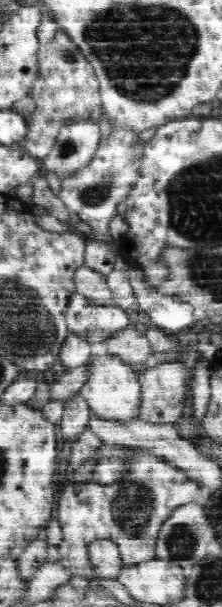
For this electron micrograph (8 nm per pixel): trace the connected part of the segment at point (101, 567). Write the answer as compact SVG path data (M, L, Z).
M99 539L89 543L88 555L99 578L115 579L123 567L118 546L110 540Z

